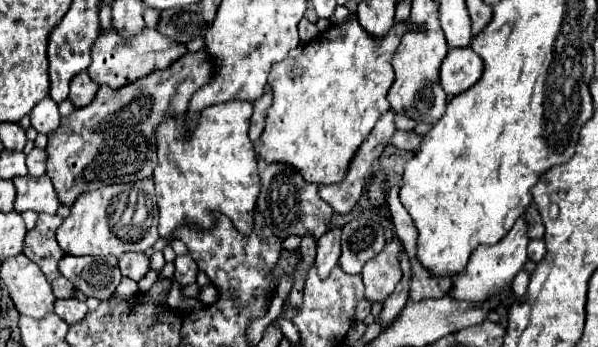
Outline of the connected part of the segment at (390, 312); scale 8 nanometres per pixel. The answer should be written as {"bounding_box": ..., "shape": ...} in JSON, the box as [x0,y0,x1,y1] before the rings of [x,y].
{"bounding_box":[379,251,411,329],"shape":[[[405,251],[399,255],[399,261],[401,261],[401,269],[403,269],[403,279],[399,281],[399,285],[395,287],[395,291],[383,303],[383,309],[379,313],[379,323],[381,323],[383,329],[389,327],[389,323],[393,323],[393,319],[403,311],[403,307],[407,303],[409,279],[411,279],[411,265],[409,265],[409,259],[407,259]]]}

